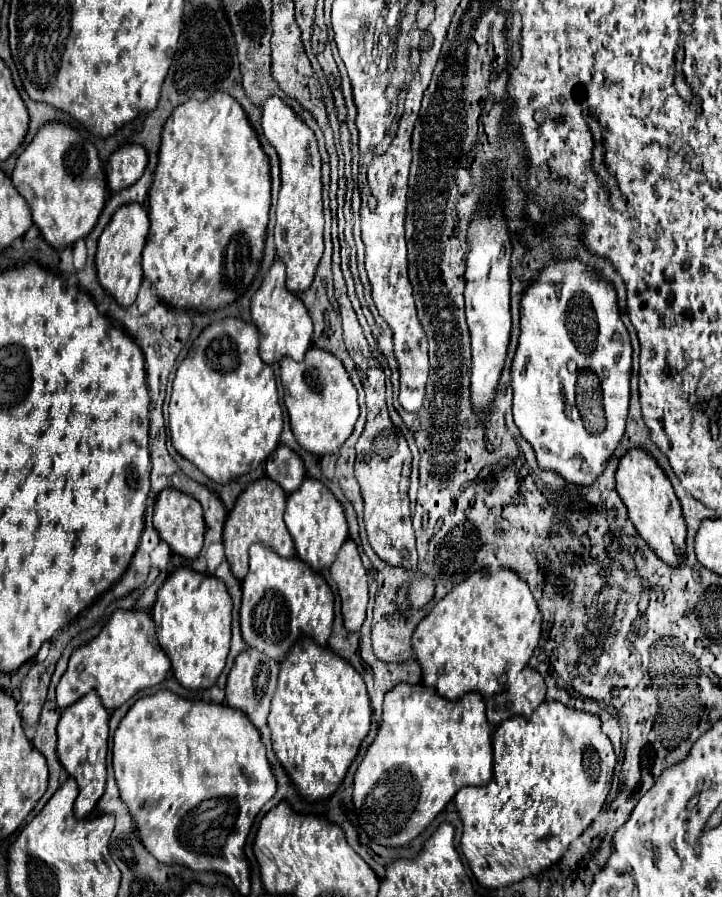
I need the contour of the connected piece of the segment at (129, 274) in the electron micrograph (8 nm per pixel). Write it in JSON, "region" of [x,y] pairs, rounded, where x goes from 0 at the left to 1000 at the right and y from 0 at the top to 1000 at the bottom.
{"region":[[[191,226],[169,229],[141,258],[136,266],[136,280],[133,280],[133,302],[139,318],[161,333],[166,342],[183,340],[188,333],[188,327],[197,315],[197,275],[205,260],[205,237]]]}

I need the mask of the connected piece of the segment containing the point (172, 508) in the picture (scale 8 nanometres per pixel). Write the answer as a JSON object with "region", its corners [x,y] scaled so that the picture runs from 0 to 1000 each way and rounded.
{"region":[[[227,545],[216,556],[213,588],[222,601],[230,603],[244,619],[252,619],[255,623],[271,623],[277,619],[285,585],[283,585],[283,572],[277,567],[277,561],[266,552],[249,550],[244,545]]]}

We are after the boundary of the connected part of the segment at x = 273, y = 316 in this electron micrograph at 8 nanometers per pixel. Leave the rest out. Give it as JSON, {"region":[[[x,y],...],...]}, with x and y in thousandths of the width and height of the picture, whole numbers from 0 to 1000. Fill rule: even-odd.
{"region":[[[388,289],[377,293],[363,320],[349,331],[349,356],[360,371],[360,398],[371,407],[385,405],[393,398],[416,402],[424,389],[432,385],[432,356],[418,336],[396,322],[396,304]]]}

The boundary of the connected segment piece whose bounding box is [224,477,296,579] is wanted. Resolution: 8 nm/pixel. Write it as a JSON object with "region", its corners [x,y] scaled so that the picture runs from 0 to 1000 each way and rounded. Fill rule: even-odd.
{"region":[[[363,532],[352,538],[346,538],[332,554],[327,556],[324,567],[313,576],[310,585],[310,614],[313,614],[313,625],[319,628],[319,634],[327,645],[338,645],[343,639],[343,610],[349,605],[363,605],[374,608],[380,616],[388,621],[404,621],[410,619],[407,614],[407,603],[396,590],[396,583],[391,579],[396,567],[396,550],[391,543],[377,536],[374,532]]]}

